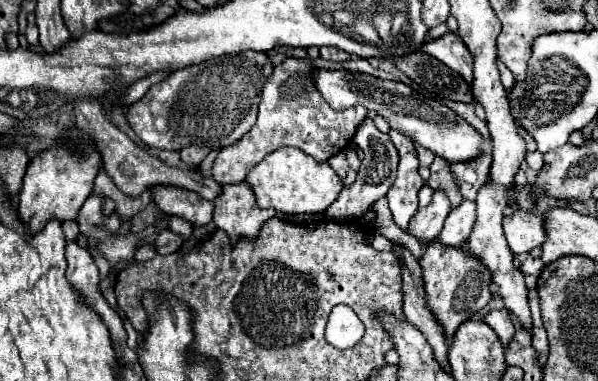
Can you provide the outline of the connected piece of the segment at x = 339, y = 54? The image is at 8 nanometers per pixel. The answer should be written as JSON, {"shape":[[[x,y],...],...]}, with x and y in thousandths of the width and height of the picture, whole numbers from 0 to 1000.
{"shape":[[[538,123],[535,150],[552,155],[552,160],[582,160],[585,155],[585,144],[565,123]]]}

